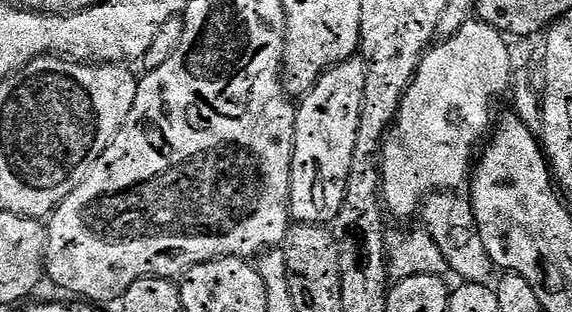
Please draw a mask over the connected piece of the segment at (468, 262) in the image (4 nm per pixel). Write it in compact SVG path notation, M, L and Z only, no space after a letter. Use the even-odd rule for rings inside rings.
M438 192L429 194L422 202L419 218L422 218L424 229L439 244L439 252L447 260L450 271L461 277L462 283L488 283L494 277L495 270L489 260L489 253L483 248L483 240L477 231L477 222L473 218L473 203L468 197L457 192Z

